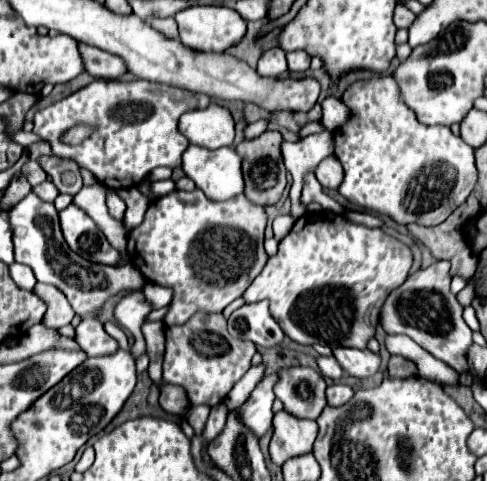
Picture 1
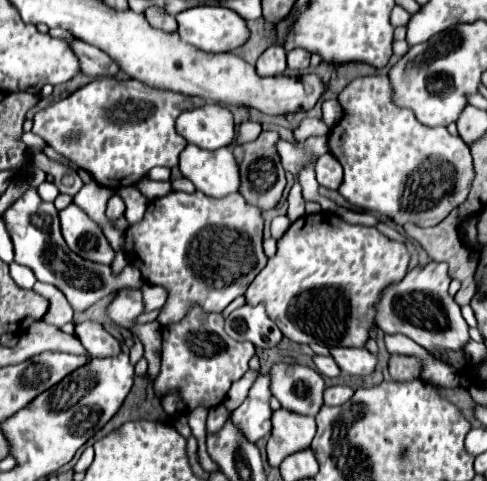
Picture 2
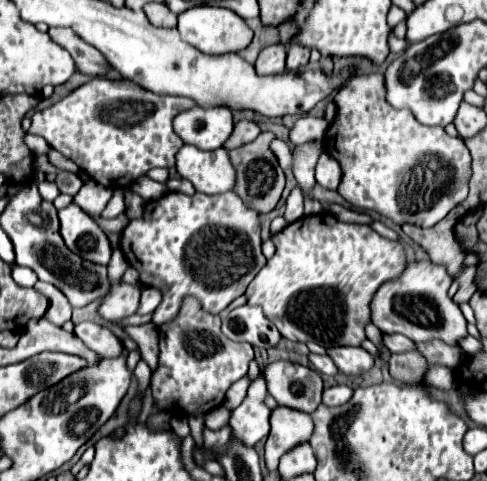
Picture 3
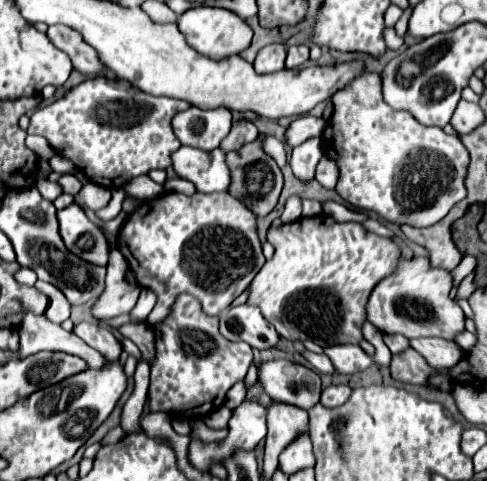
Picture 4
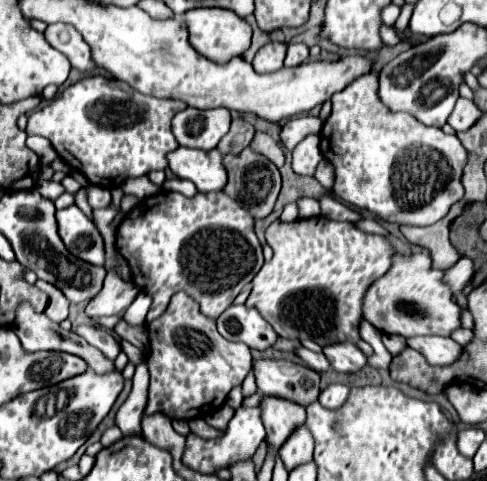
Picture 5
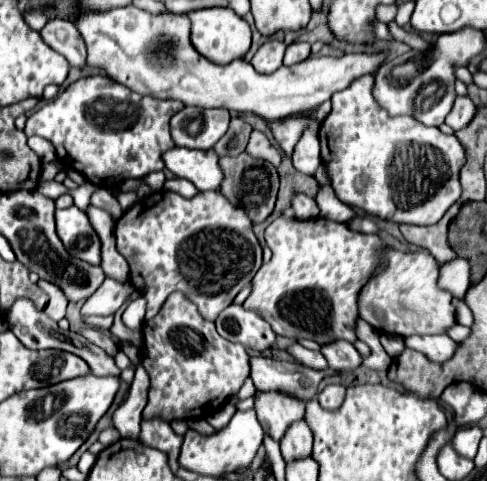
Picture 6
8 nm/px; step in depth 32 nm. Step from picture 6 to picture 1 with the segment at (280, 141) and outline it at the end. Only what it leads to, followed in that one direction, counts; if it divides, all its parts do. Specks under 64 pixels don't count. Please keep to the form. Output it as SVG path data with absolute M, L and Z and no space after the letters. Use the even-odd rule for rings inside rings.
M314 120L314 122L306 122L300 130L298 130L298 138L304 138L304 136L310 136L310 134L318 134L318 132L324 132L324 124Z

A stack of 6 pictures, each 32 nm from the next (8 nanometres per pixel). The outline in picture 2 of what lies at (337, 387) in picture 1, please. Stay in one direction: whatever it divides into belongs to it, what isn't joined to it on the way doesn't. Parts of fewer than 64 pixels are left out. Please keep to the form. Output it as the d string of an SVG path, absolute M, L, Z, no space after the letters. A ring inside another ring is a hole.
M342 384L330 386L324 390L324 404L326 406L340 406L352 398L352 392L354 390L350 386L342 386Z

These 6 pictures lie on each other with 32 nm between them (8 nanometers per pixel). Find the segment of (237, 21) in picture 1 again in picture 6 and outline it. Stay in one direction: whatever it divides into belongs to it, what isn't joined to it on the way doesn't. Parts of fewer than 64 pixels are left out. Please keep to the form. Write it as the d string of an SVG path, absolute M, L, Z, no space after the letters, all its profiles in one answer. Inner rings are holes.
M204 8L188 14L192 22L192 44L214 64L230 64L232 60L244 58L250 48L250 26L246 20L236 16L228 8Z

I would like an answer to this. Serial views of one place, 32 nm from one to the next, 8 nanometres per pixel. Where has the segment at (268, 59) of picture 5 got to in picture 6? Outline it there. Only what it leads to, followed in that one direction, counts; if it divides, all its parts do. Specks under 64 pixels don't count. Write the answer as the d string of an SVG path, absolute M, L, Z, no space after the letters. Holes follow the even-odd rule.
M268 40L268 42L264 42L258 48L258 52L250 60L250 64L254 66L256 72L270 74L270 72L274 72L274 70L278 70L282 66L284 50L286 50L284 42L280 42L280 40Z

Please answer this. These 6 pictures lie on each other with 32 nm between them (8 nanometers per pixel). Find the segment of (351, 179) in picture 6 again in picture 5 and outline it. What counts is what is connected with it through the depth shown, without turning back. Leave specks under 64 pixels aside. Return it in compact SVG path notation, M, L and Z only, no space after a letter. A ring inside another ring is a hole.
M364 74L332 96L332 114L320 130L322 156L334 166L334 194L382 220L410 226L436 224L464 196L460 176L468 154L460 140L420 124L410 114L392 114L376 96L376 74Z

